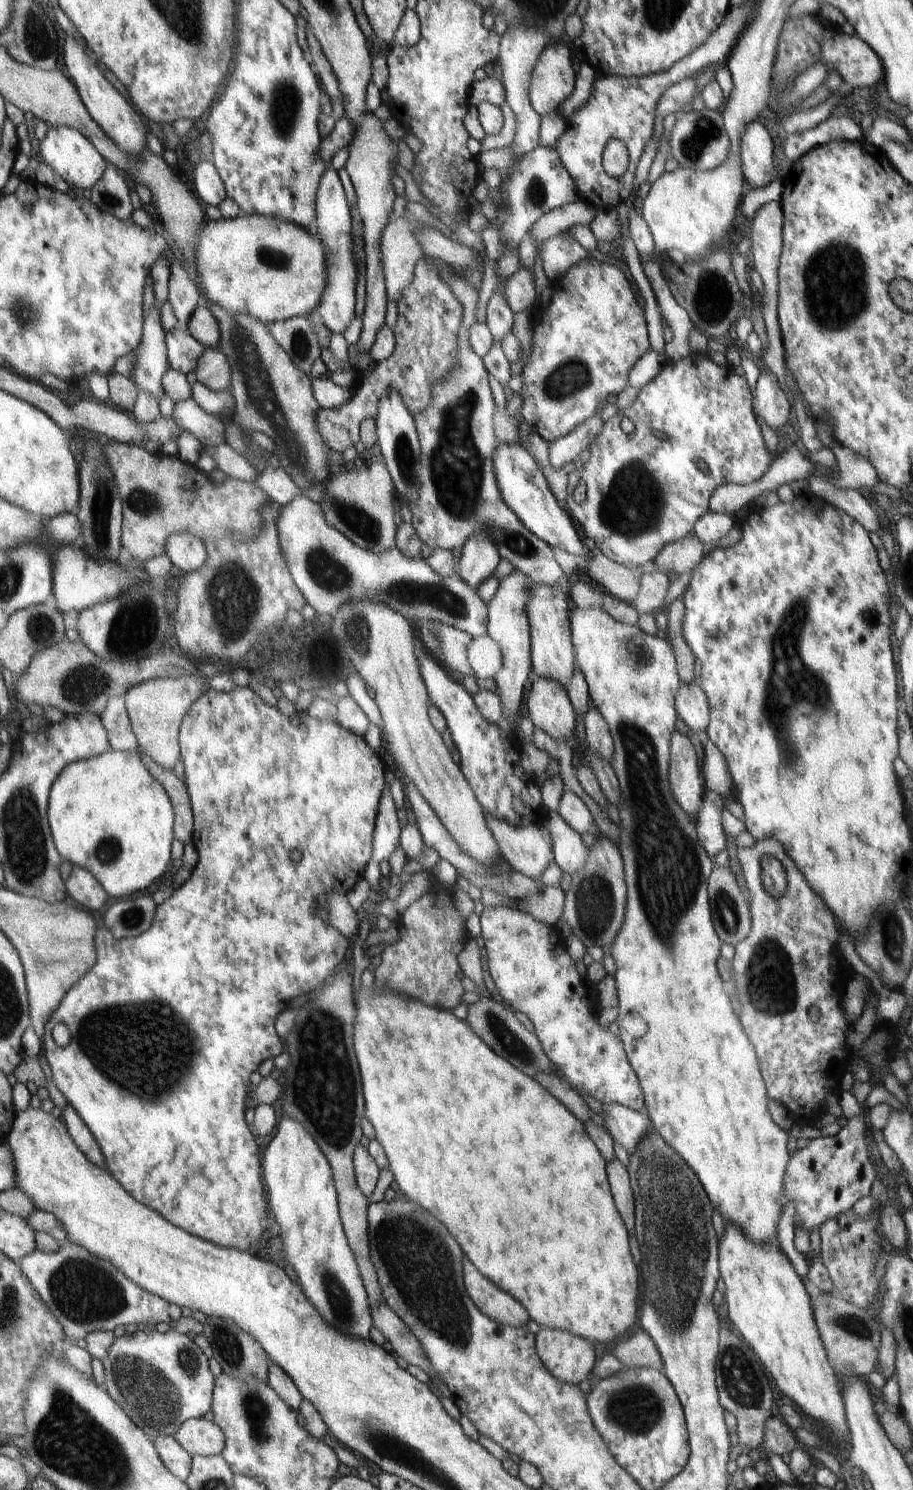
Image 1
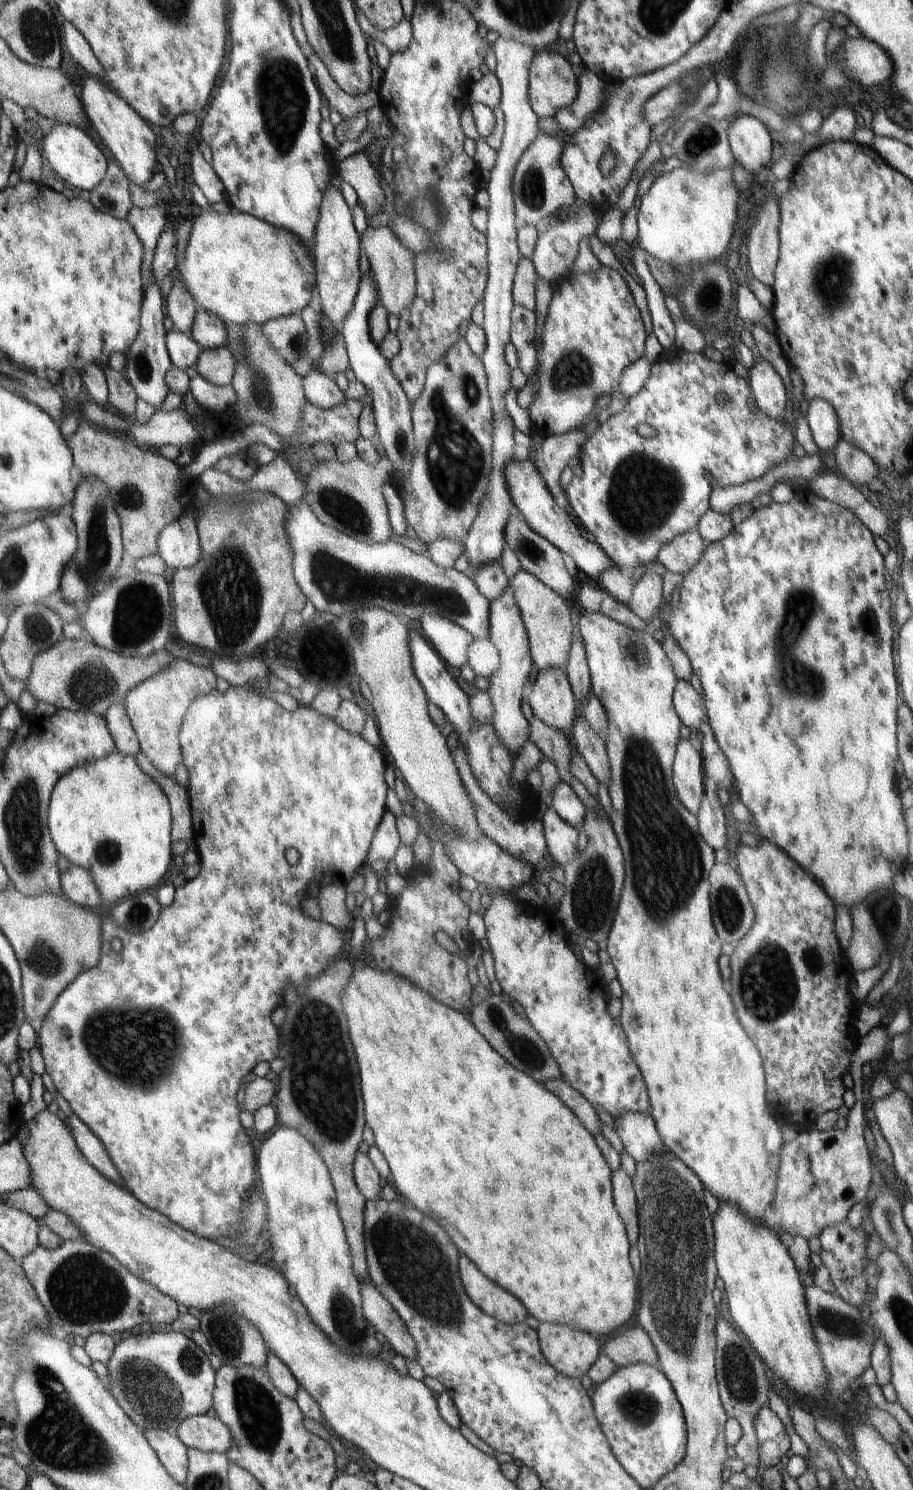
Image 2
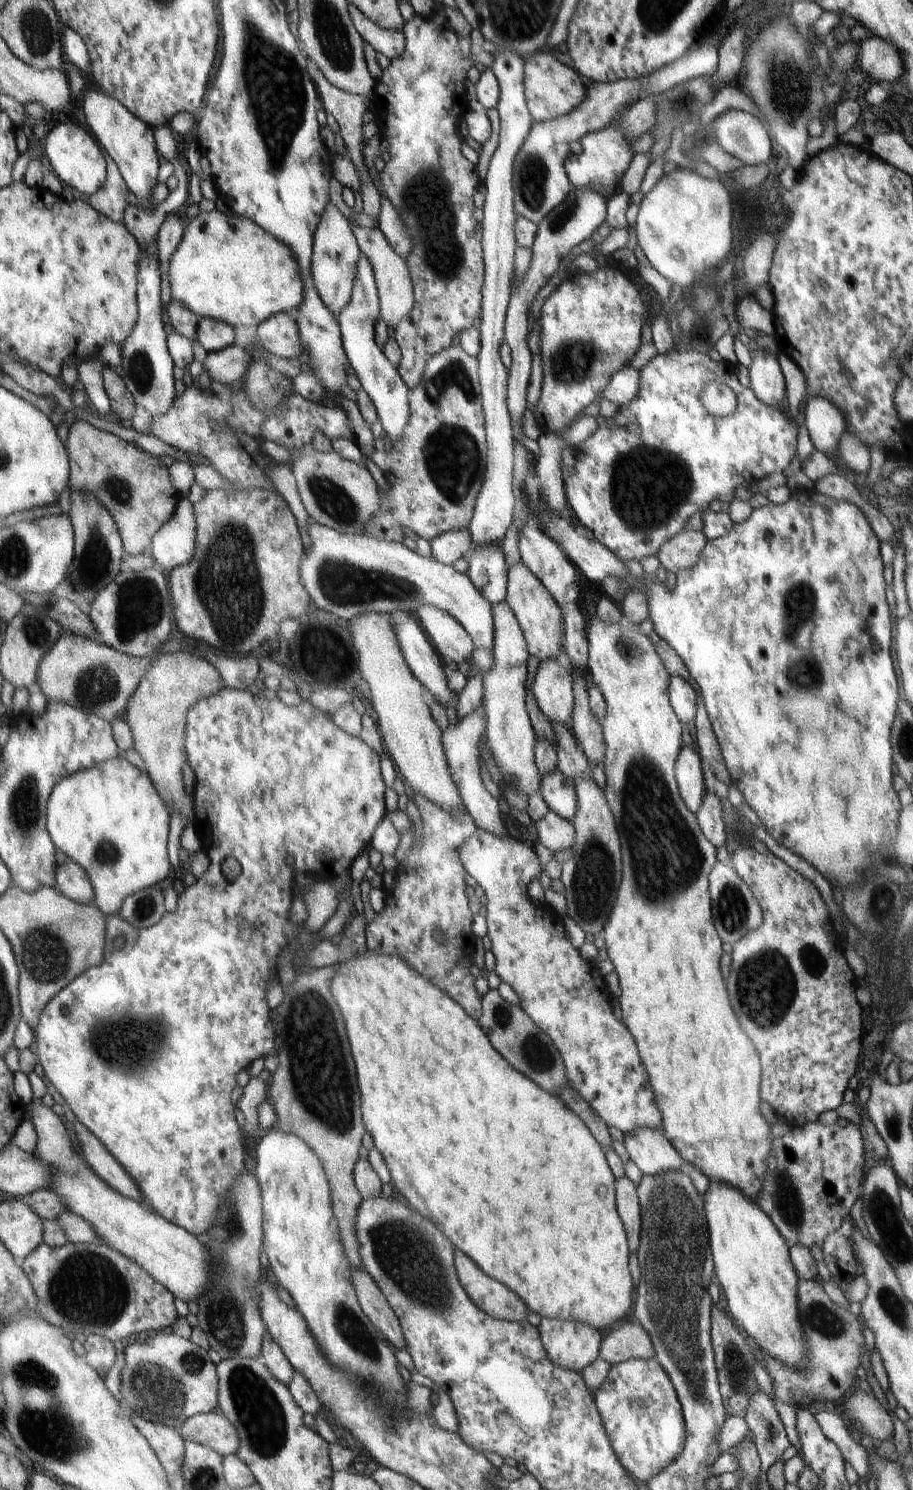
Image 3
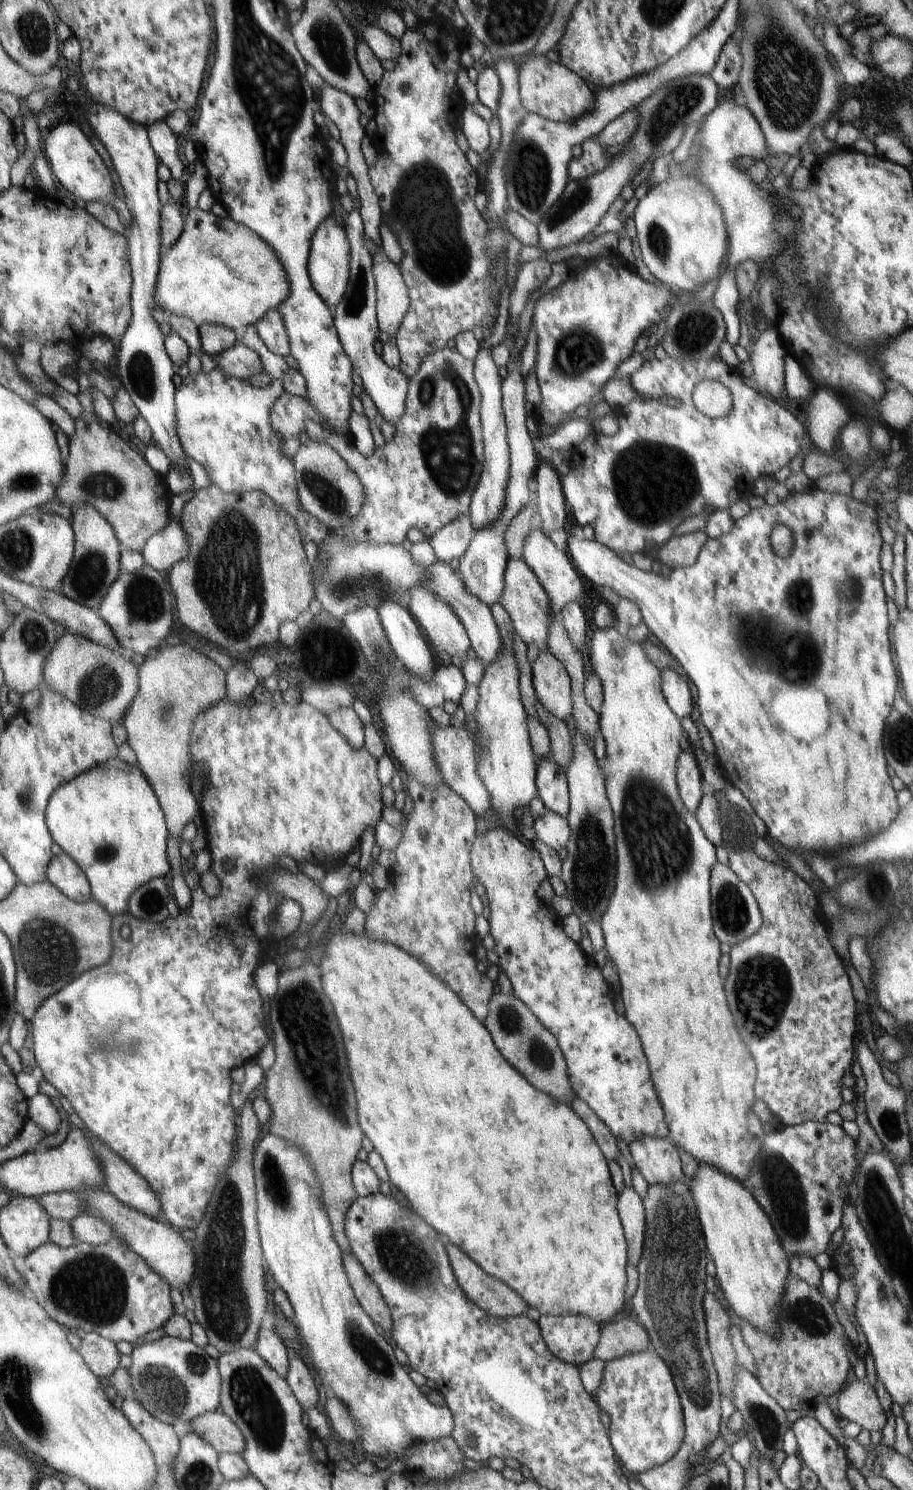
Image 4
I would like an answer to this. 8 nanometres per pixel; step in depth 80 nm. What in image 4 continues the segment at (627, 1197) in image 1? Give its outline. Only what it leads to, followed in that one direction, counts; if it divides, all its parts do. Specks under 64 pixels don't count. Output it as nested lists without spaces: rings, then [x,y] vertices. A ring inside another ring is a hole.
[[[624,1185],[617,1198],[617,1211],[627,1242],[628,1261],[637,1266],[646,1232],[646,1213],[642,1197],[634,1187]]]

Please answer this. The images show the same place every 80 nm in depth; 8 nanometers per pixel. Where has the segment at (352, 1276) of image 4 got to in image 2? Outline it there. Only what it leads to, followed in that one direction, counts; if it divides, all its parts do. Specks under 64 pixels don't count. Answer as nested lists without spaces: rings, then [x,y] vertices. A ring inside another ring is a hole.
[[[362,1282],[360,1288],[366,1320],[380,1334],[384,1334],[395,1354],[408,1360],[417,1360],[416,1343],[398,1313],[372,1282]]]

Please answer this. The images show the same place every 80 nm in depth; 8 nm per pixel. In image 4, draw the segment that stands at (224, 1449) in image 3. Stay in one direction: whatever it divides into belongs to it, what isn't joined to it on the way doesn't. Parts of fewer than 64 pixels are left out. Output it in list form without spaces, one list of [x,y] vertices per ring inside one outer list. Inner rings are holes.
[[[222,1412],[204,1413],[190,1421],[190,1433],[208,1441],[218,1454],[240,1455],[245,1449],[245,1440],[240,1429]]]

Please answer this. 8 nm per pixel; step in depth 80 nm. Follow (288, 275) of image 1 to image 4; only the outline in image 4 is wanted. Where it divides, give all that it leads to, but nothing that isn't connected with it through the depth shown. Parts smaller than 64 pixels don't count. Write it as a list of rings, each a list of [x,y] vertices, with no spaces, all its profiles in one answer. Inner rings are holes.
[[[201,208],[191,210],[183,222],[183,231],[178,239],[178,242],[170,248],[165,254],[162,253],[159,260],[159,275],[155,286],[155,297],[157,305],[160,305],[164,310],[167,310],[171,315],[186,316],[191,318],[199,327],[201,324],[210,323],[222,325],[231,328],[233,331],[236,328],[244,330],[247,326],[255,325],[268,311],[277,309],[290,296],[290,283],[286,276],[285,268],[278,258],[277,252],[265,241],[261,236],[258,236],[253,230],[250,230],[246,225],[235,223],[230,217],[221,219],[214,215],[212,211],[203,211]]]

